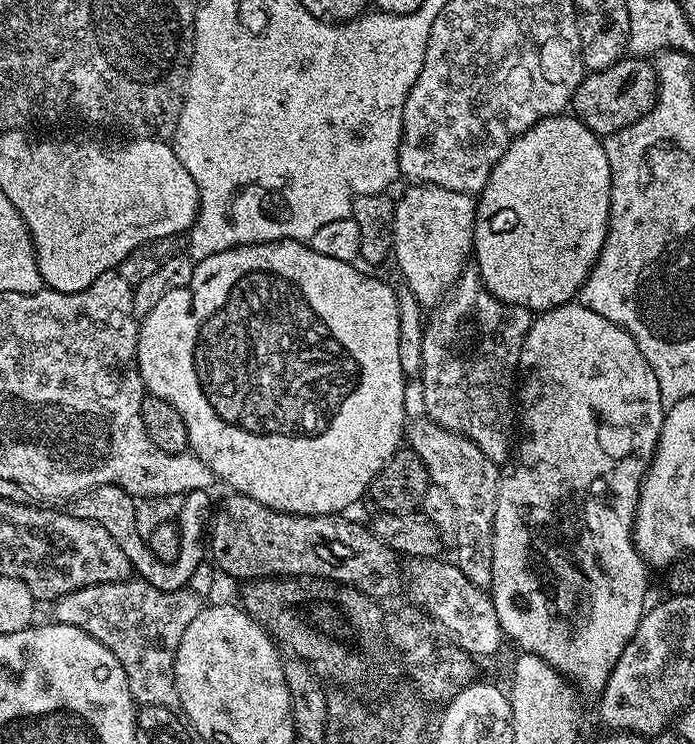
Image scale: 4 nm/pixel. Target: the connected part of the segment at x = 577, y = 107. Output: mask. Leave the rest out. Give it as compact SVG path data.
M622 58L601 72L588 72L574 90L571 115L581 120L595 136L607 138L641 120L652 111L658 95L656 69L644 58Z

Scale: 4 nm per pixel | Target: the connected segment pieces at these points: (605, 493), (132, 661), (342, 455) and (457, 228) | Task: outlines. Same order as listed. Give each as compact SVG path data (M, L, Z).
M579 302L563 304L549 312L541 312L533 319L526 334L526 342L522 346L518 369L518 439L514 444L514 455L507 465L508 472L506 468L500 477L498 502L494 510L490 595L505 637L509 641L513 640L520 647L521 653L534 654L542 658L542 662L549 664L555 672L562 673L581 697L598 698L603 694L618 658L622 658L622 650L626 650L626 646L634 638L638 622L646 611L644 599L648 596L650 568L641 558L636 543L632 541L632 527L640 497L640 483L648 473L652 455L656 453L665 411L666 405L662 402L662 394L658 390L658 378L654 378L650 362L642 358L638 342L634 342L634 338L630 338L630 334L622 330L622 326L614 326L610 318L594 314L594 310Z
M129 578L86 586L61 596L51 605L51 619L90 634L90 638L102 642L102 646L122 662L122 670L126 670L130 682L130 694L137 705L153 704L179 713L180 699L174 682L178 642L182 642L186 626L194 622L201 607L201 597L189 587L158 590L158 586L150 586L150 582Z
M275 240L265 244L247 244L230 250L222 250L218 254L210 254L205 260L195 261L192 277L186 286L178 290L170 290L170 294L158 301L158 306L146 314L146 318L139 321L138 342L136 343L136 368L140 371L140 377L145 389L151 395L162 398L162 402L170 402L178 414L182 414L182 422L186 422L186 434L188 435L188 448L193 456L198 457L212 471L213 477L224 484L229 484L233 493L241 496L249 496L262 506L273 508L276 512L289 512L295 516L330 516L343 513L356 499L363 497L368 491L368 483L382 470L382 466L401 447L404 436L404 383L406 377L402 370L402 362L398 362L398 302L396 301L397 289L383 284L376 276L367 276L364 272L356 269L355 263L347 264L338 262L338 258L326 258L326 254L318 254L318 250L309 248L307 243L298 240Z
M413 183L395 201L394 230L392 231L392 251L394 261L400 267L403 287L418 298L421 306L435 306L452 290L452 285L465 270L472 250L472 231L476 225L476 200L469 193L446 190L437 184Z

